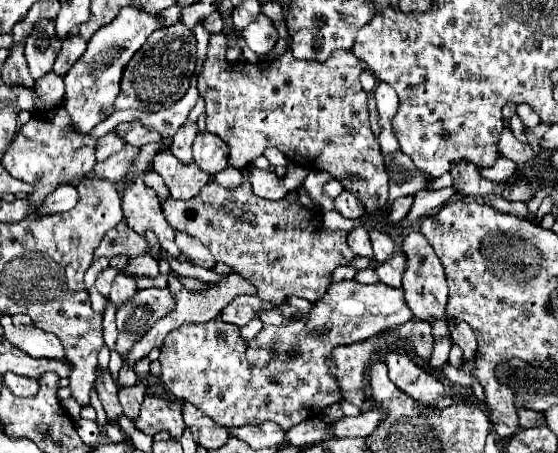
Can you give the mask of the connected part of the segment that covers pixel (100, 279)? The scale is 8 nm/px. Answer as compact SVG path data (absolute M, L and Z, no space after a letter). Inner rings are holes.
M105 268L105 270L97 276L95 286L97 286L97 290L99 290L103 296L107 296L107 294L109 294L109 288L111 288L113 278L115 278L115 268Z

